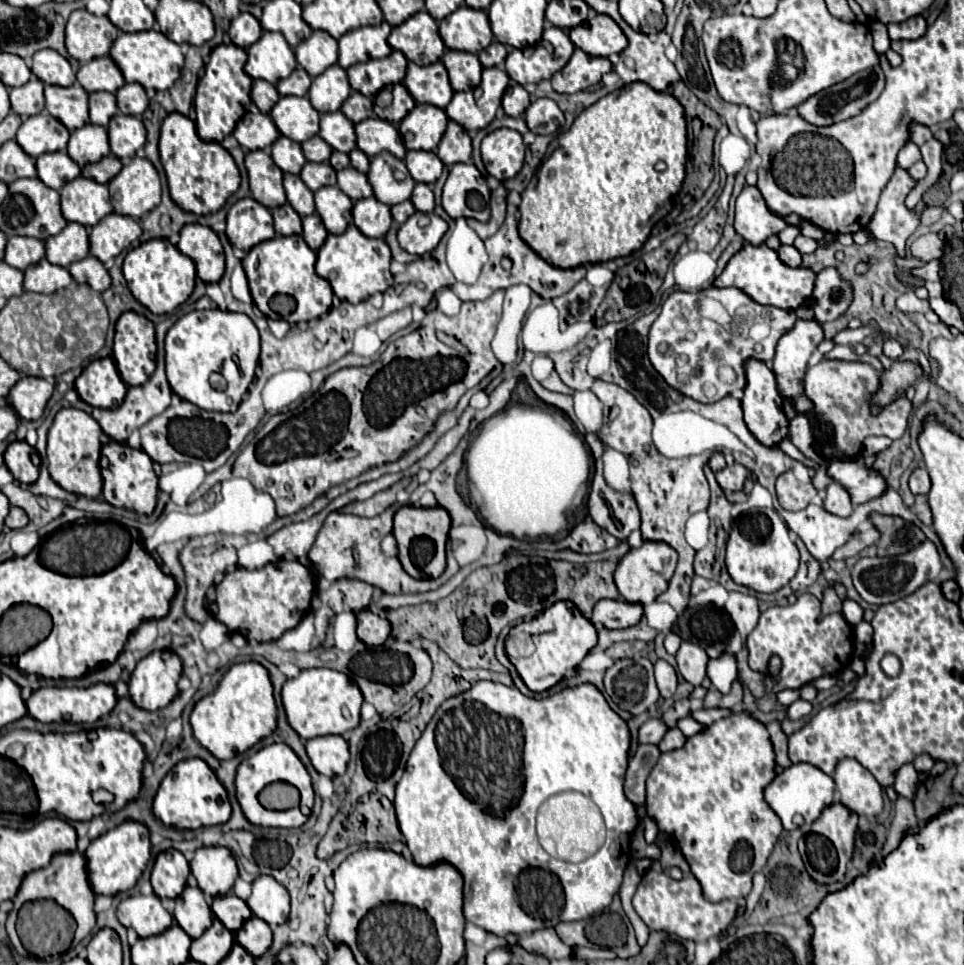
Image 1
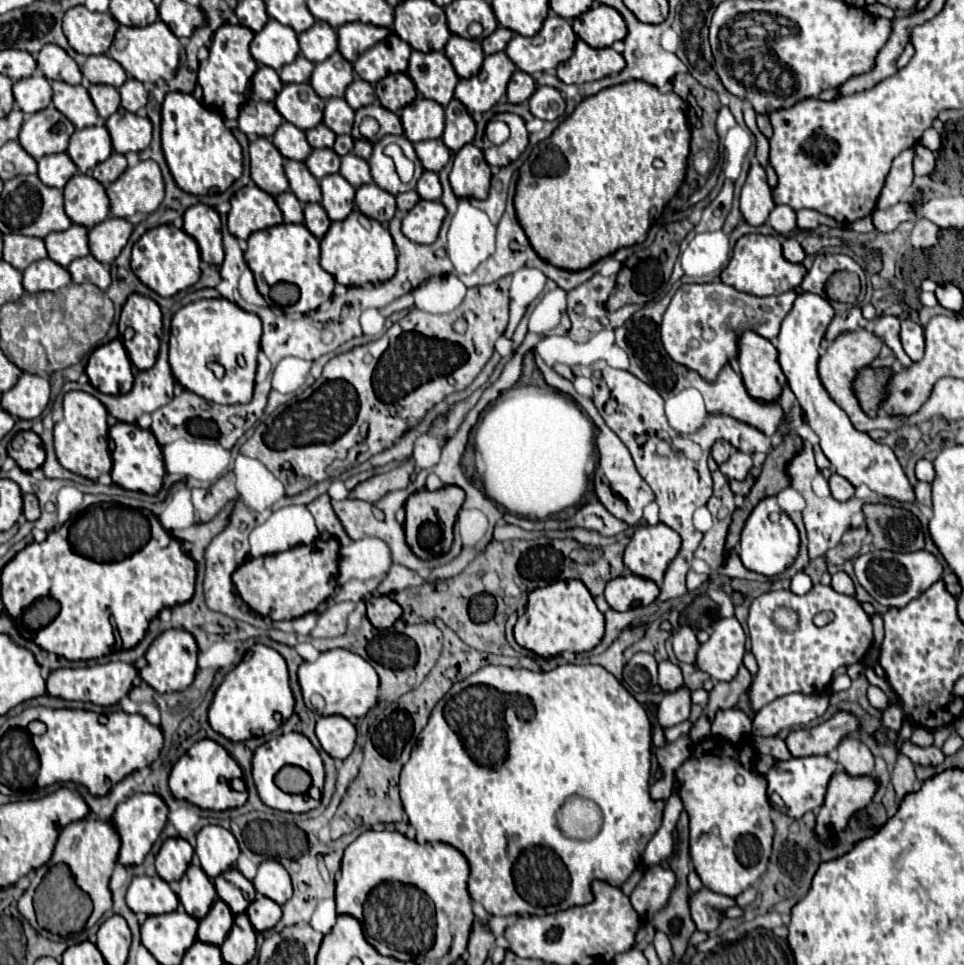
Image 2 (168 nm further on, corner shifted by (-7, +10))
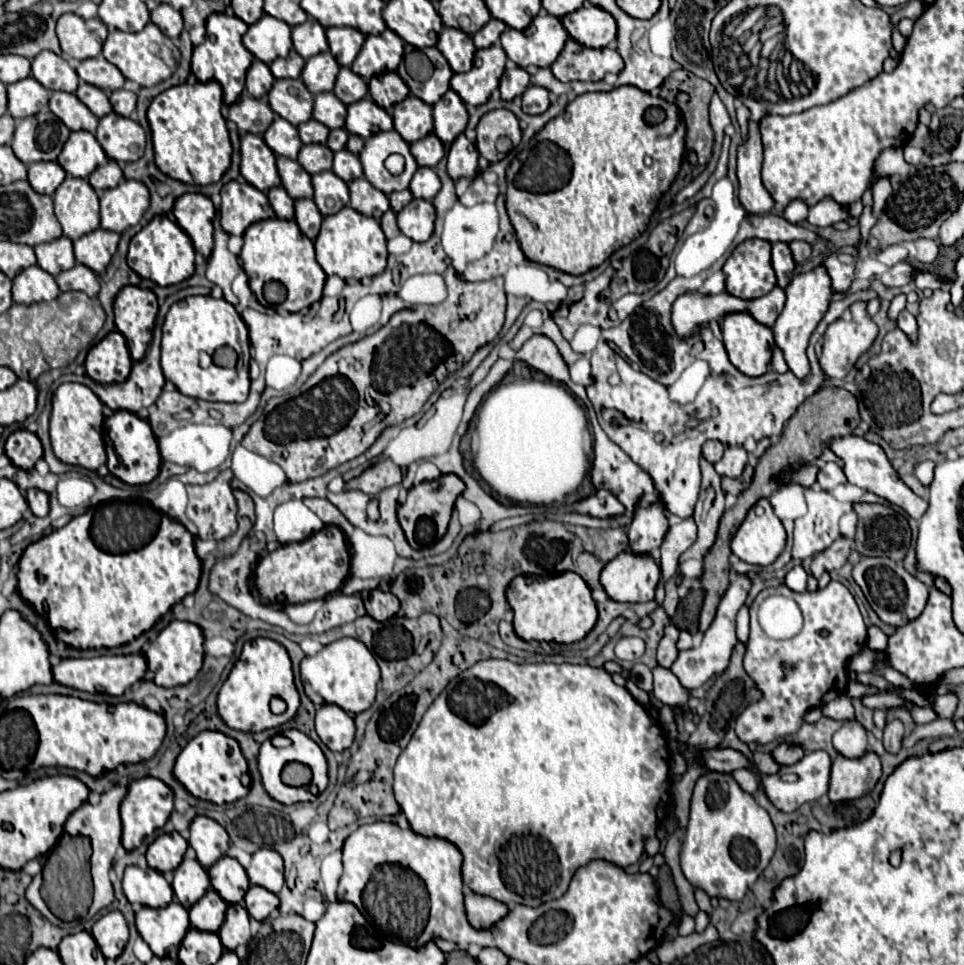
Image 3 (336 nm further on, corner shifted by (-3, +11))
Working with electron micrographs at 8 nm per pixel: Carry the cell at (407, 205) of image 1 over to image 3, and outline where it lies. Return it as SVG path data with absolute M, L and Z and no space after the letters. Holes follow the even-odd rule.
M401 190L401 192L391 192L389 194L389 204L391 204L391 210L393 212L399 212L405 204L409 204L409 200L411 200L413 196L411 196L411 192L409 190Z

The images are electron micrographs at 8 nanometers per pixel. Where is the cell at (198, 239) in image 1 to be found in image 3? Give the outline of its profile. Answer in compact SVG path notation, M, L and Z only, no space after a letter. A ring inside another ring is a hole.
M183 194L173 204L173 216L177 224L189 234L193 246L205 258L213 250L213 218L215 206L211 198L203 194Z

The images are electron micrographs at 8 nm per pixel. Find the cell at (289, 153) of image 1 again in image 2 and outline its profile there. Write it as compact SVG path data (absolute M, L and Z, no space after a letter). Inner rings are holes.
M283 121L279 129L273 135L273 145L279 149L279 153L293 161L305 161L309 153L313 151L311 145L305 139L305 131L297 129L295 125Z

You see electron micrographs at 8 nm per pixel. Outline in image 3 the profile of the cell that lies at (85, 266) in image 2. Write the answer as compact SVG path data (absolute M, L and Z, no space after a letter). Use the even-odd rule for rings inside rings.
M75 264L71 270L65 270L65 272L57 274L55 280L57 280L57 286L59 286L61 292L77 290L77 292L85 292L87 296L93 296L93 298L99 292L97 276L89 268L81 266L81 264Z

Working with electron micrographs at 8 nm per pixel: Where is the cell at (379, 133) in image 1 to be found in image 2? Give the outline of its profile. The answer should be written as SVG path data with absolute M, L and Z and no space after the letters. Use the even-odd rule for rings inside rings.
M367 105L367 107L361 107L361 109L355 111L355 123L357 125L365 117L373 117L379 123L379 133L371 139L371 143L377 143L385 135L403 135L405 133L403 125L401 125L401 119L393 111L381 107L381 105Z

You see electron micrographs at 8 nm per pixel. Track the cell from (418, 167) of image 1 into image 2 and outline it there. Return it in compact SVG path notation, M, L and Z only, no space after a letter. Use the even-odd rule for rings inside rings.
M441 139L419 141L419 143L415 143L415 151L417 151L421 165L427 171L435 171L435 173L439 173L451 157L451 151L445 147L445 143Z

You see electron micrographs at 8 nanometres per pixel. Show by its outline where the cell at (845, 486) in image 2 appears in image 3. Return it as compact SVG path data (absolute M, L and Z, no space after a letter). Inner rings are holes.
M827 462L827 464L821 466L821 470L817 474L817 482L819 482L819 486L823 490L833 490L837 484L845 484L847 478L845 478L845 474L843 474L839 464Z

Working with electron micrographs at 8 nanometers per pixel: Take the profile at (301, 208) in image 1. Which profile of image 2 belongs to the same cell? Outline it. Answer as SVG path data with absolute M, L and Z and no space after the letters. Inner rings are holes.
M285 161L285 173L291 185L291 191L301 203L319 203L321 201L321 189L319 181L305 169L301 161Z

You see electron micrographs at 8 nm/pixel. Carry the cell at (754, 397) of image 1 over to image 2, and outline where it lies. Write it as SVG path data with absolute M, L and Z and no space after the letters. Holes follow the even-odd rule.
M745 331L739 339L739 365L741 365L741 375L743 375L743 383L747 387L747 393L755 401L761 401L761 403L779 401L781 389L787 381L785 381L785 375L777 361L777 349L773 347L771 341L763 339L761 335L757 335L753 331Z

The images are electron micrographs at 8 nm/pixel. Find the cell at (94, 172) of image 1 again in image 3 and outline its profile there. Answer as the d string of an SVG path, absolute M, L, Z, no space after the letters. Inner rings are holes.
M109 160L107 164L99 166L99 168L89 176L89 184L91 184L95 190L107 190L107 188L115 188L121 178L123 178L123 170L119 168L119 164L117 164L115 160Z

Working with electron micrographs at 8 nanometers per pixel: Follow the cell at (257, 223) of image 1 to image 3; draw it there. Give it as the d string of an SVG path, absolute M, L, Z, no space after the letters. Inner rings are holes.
M237 180L227 182L221 188L221 226L227 234L241 236L247 226L259 220L273 218L275 212L269 206L267 196L251 184Z

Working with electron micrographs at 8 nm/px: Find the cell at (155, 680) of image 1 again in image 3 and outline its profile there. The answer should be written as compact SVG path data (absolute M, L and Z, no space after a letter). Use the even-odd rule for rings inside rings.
M173 620L165 630L161 630L157 640L145 652L149 670L155 674L157 686L183 686L183 684L187 684L201 670L203 656L205 656L203 632L201 632L201 628L197 628L197 624L185 622L185 620Z

